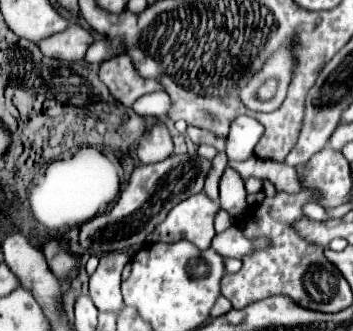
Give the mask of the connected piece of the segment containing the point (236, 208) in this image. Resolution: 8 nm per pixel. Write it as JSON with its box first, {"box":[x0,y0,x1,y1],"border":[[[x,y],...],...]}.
{"box":[219,167,247,215],"border":[[[227,167],[221,181],[219,181],[219,189],[221,189],[221,209],[225,209],[229,215],[239,215],[247,209],[247,191],[243,185],[241,175]]]}

